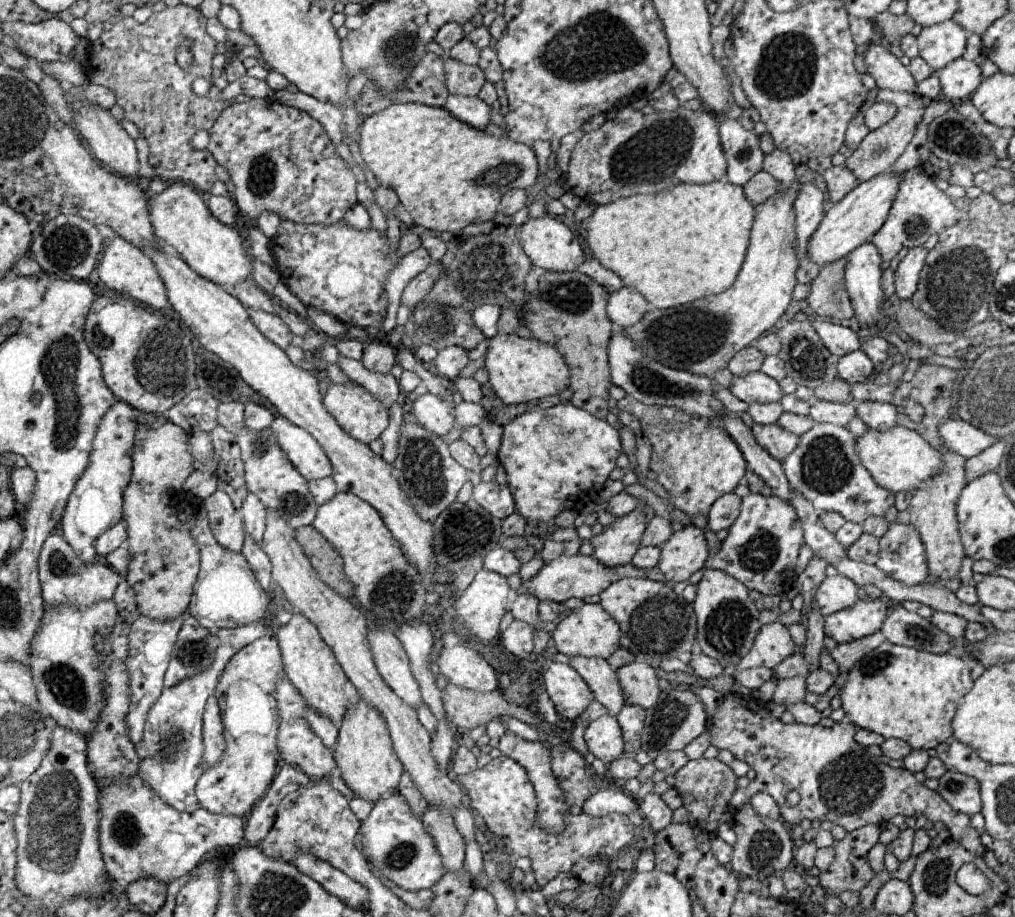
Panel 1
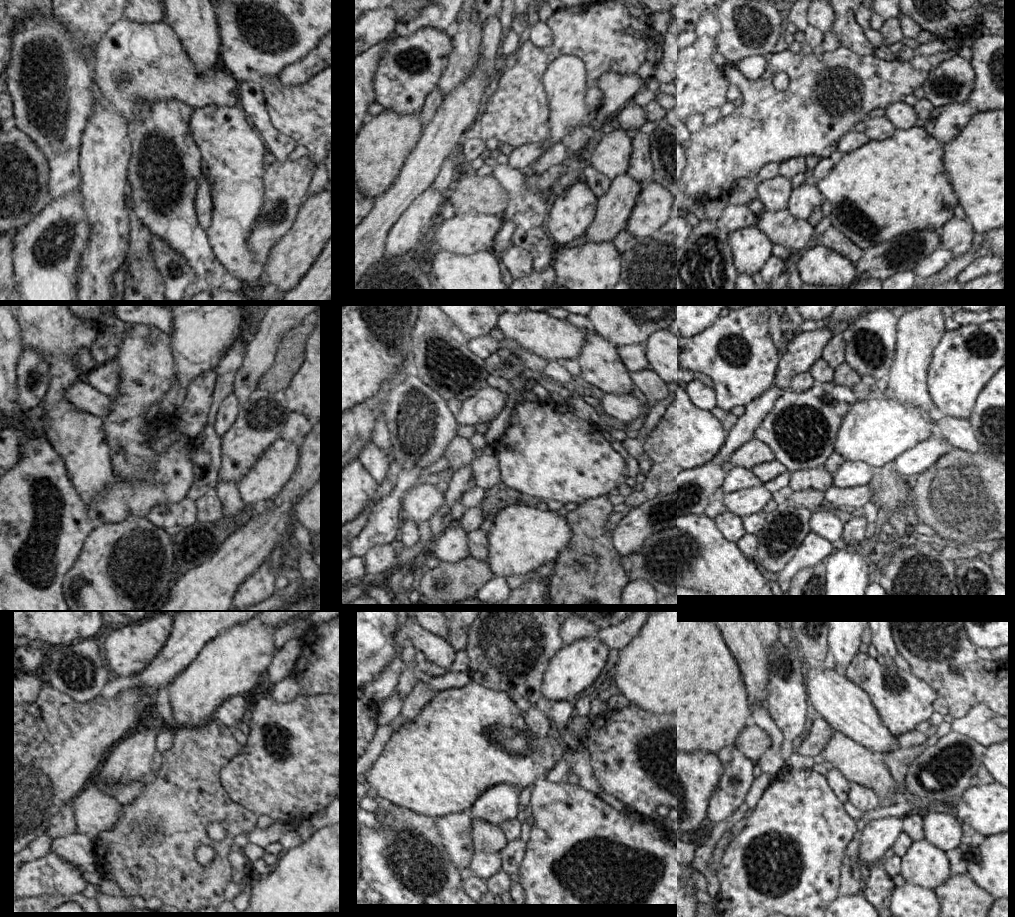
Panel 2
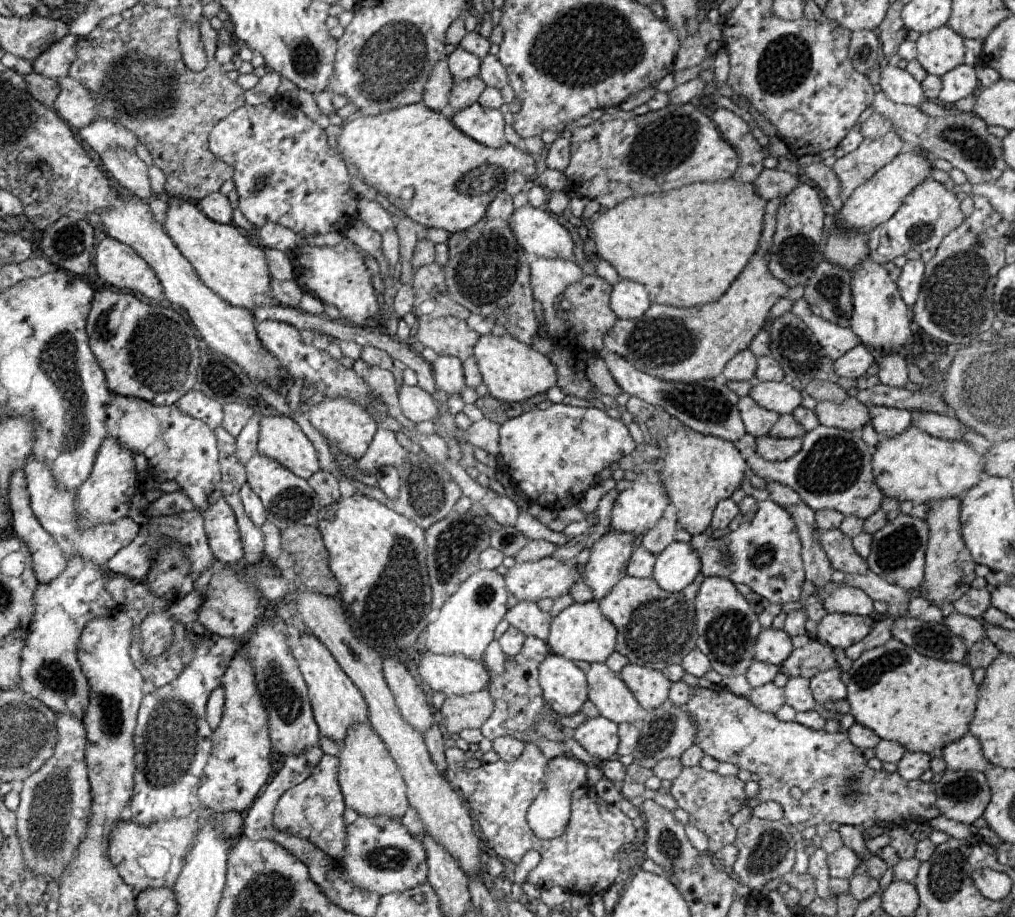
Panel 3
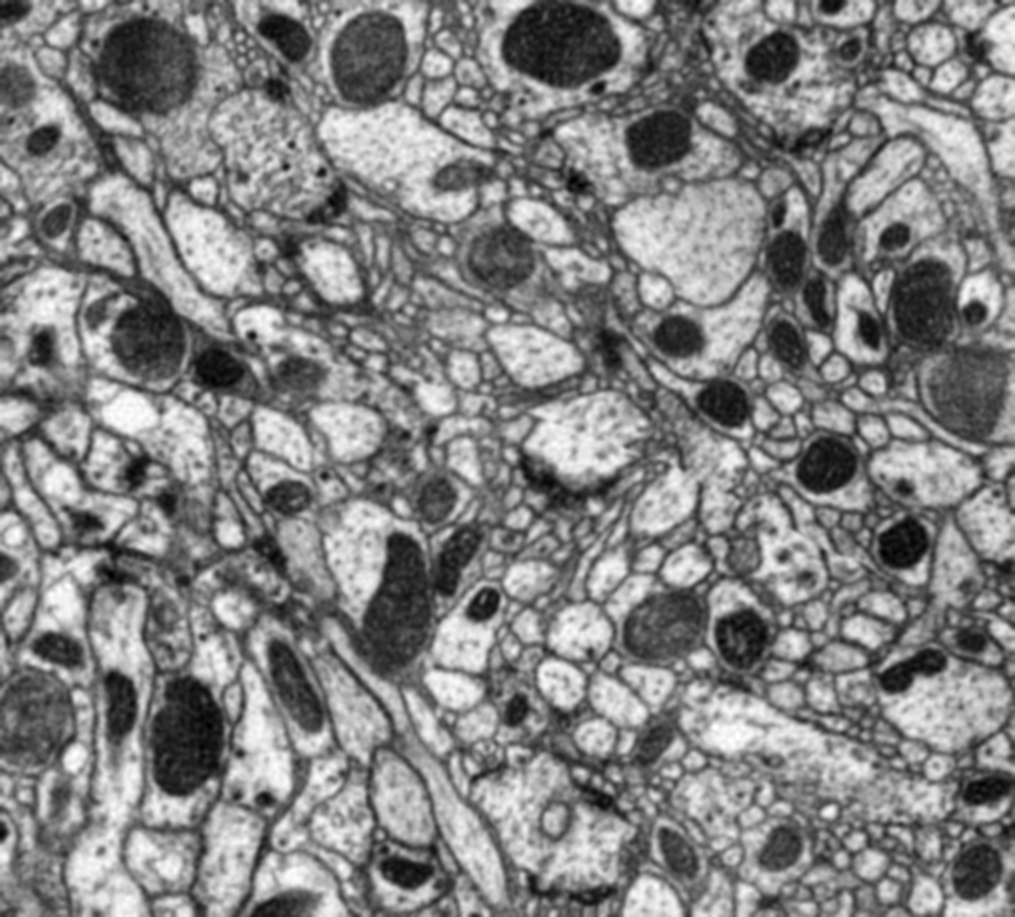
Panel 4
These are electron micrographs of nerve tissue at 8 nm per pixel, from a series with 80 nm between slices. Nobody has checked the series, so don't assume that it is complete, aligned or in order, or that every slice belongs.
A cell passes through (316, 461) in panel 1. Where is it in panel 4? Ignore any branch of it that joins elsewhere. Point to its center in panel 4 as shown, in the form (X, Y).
(276, 433)

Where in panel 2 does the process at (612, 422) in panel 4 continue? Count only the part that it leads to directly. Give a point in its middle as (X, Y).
(556, 454)

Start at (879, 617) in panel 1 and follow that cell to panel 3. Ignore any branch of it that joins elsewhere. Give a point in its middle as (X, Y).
(838, 630)

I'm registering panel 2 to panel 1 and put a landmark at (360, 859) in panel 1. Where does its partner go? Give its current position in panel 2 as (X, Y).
(379, 62)

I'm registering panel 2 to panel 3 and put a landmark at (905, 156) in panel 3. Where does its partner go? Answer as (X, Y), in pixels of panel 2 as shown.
(886, 758)

